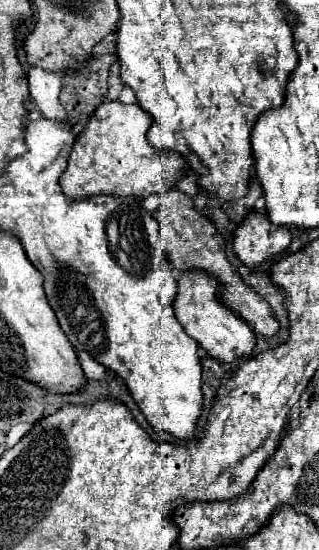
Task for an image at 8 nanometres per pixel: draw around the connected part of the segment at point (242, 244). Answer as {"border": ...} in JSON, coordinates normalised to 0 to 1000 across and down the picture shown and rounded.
{"border":[[[796,384],[746,409],[727,435],[740,467],[771,485],[809,485],[846,467],[903,453],[915,427],[897,413],[859,413],[840,395],[815,395]]]}

